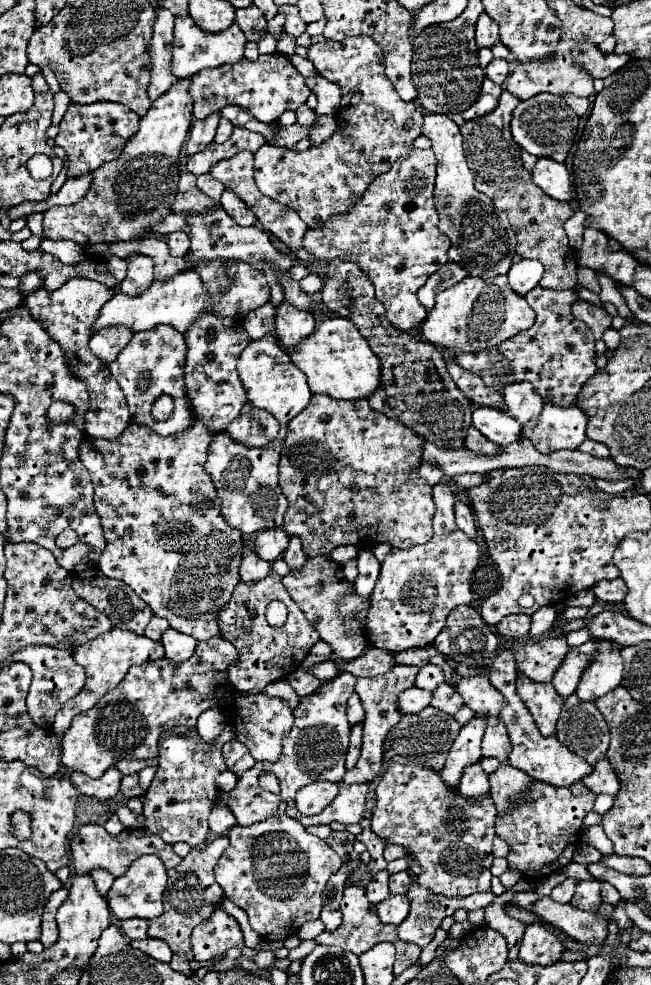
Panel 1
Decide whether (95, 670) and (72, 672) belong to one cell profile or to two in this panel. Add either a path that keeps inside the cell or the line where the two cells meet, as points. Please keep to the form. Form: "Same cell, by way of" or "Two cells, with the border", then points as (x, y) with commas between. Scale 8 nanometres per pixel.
Two cells, with the border (52, 728), (58, 711), (61, 711), (62, 707), (70, 699), (77, 698), (81, 694), (87, 679), (85, 669), (74, 661), (72, 652)

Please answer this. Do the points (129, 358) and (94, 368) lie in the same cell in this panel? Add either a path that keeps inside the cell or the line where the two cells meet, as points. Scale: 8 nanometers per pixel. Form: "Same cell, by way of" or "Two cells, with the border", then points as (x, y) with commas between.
Two cells, with the border (109, 364), (110, 373), (118, 381), (126, 398), (131, 420)

